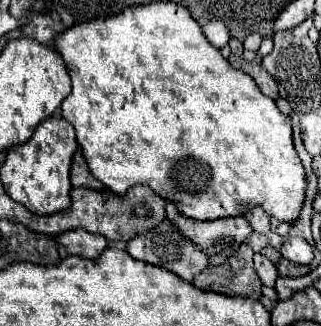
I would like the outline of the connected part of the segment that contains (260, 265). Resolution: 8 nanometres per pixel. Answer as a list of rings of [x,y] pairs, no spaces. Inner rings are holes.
[[[255,254],[255,270],[257,270],[257,274],[259,274],[259,278],[261,278],[261,282],[265,284],[265,286],[275,286],[275,282],[277,282],[277,268],[275,268],[275,264],[269,260],[269,258],[265,258],[263,254]]]

